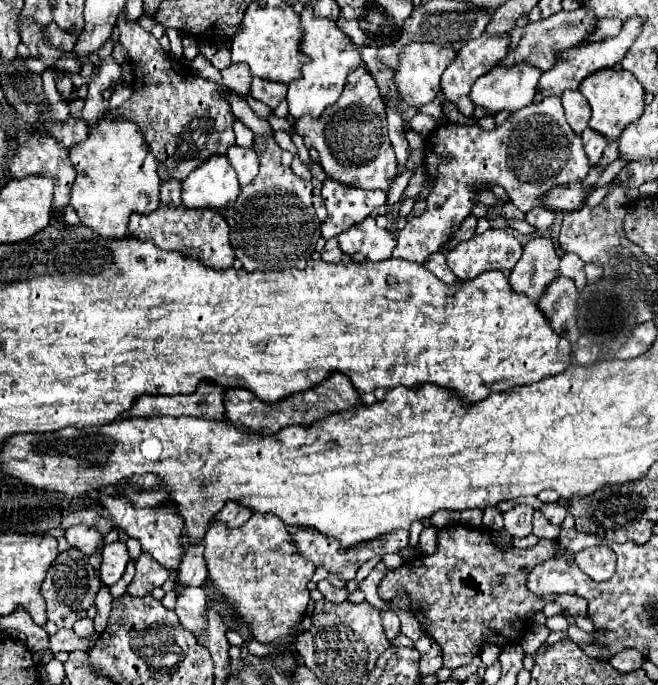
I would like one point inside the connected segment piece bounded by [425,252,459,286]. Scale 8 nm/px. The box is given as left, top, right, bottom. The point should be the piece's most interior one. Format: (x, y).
(437, 265)

